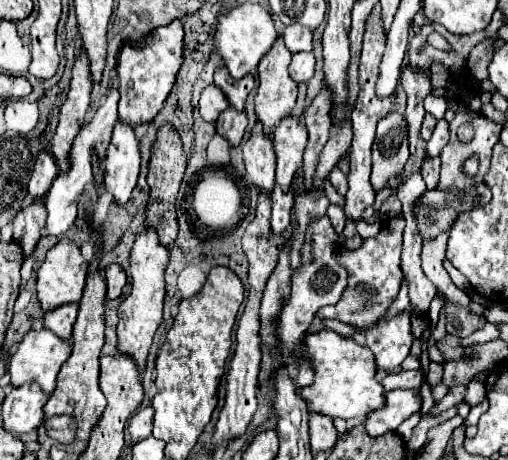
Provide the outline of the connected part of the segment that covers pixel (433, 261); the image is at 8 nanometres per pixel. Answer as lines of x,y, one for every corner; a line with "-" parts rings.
442,233
440,237
432,239
430,243
426,243
422,247
422,269
424,269
426,277
436,285
436,289
442,289
442,293
448,295
452,301
468,307
470,297
452,283
452,279
448,277
448,273
442,265
446,259
446,239
448,239
448,233

